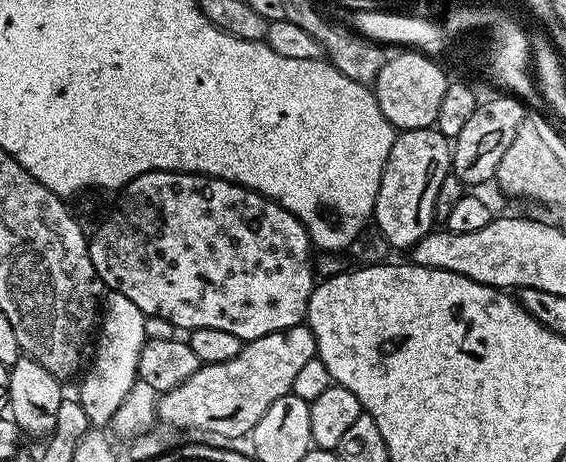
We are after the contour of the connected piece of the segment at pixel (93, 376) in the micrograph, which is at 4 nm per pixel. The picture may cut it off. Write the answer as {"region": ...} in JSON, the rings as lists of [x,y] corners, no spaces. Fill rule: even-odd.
{"region":[[[118,291],[106,294],[93,347],[95,355],[92,354],[89,366],[82,374],[84,377],[77,392],[92,428],[103,429],[112,424],[116,410],[136,383],[139,357],[149,333],[145,323],[146,315],[127,297]]]}

